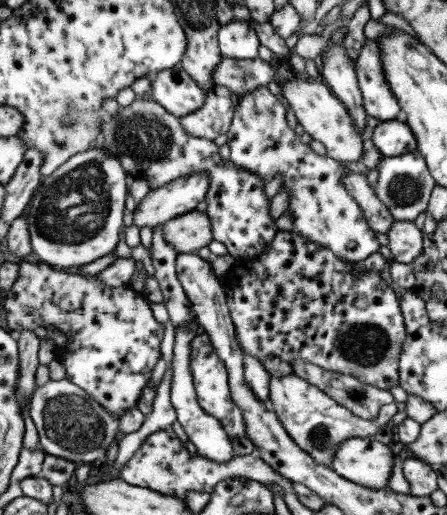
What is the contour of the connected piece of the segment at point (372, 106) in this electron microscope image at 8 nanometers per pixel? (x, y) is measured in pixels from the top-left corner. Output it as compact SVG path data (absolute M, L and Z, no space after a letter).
M375 40L365 42L353 64L361 105L368 116L379 121L404 120L396 98L385 81Z

